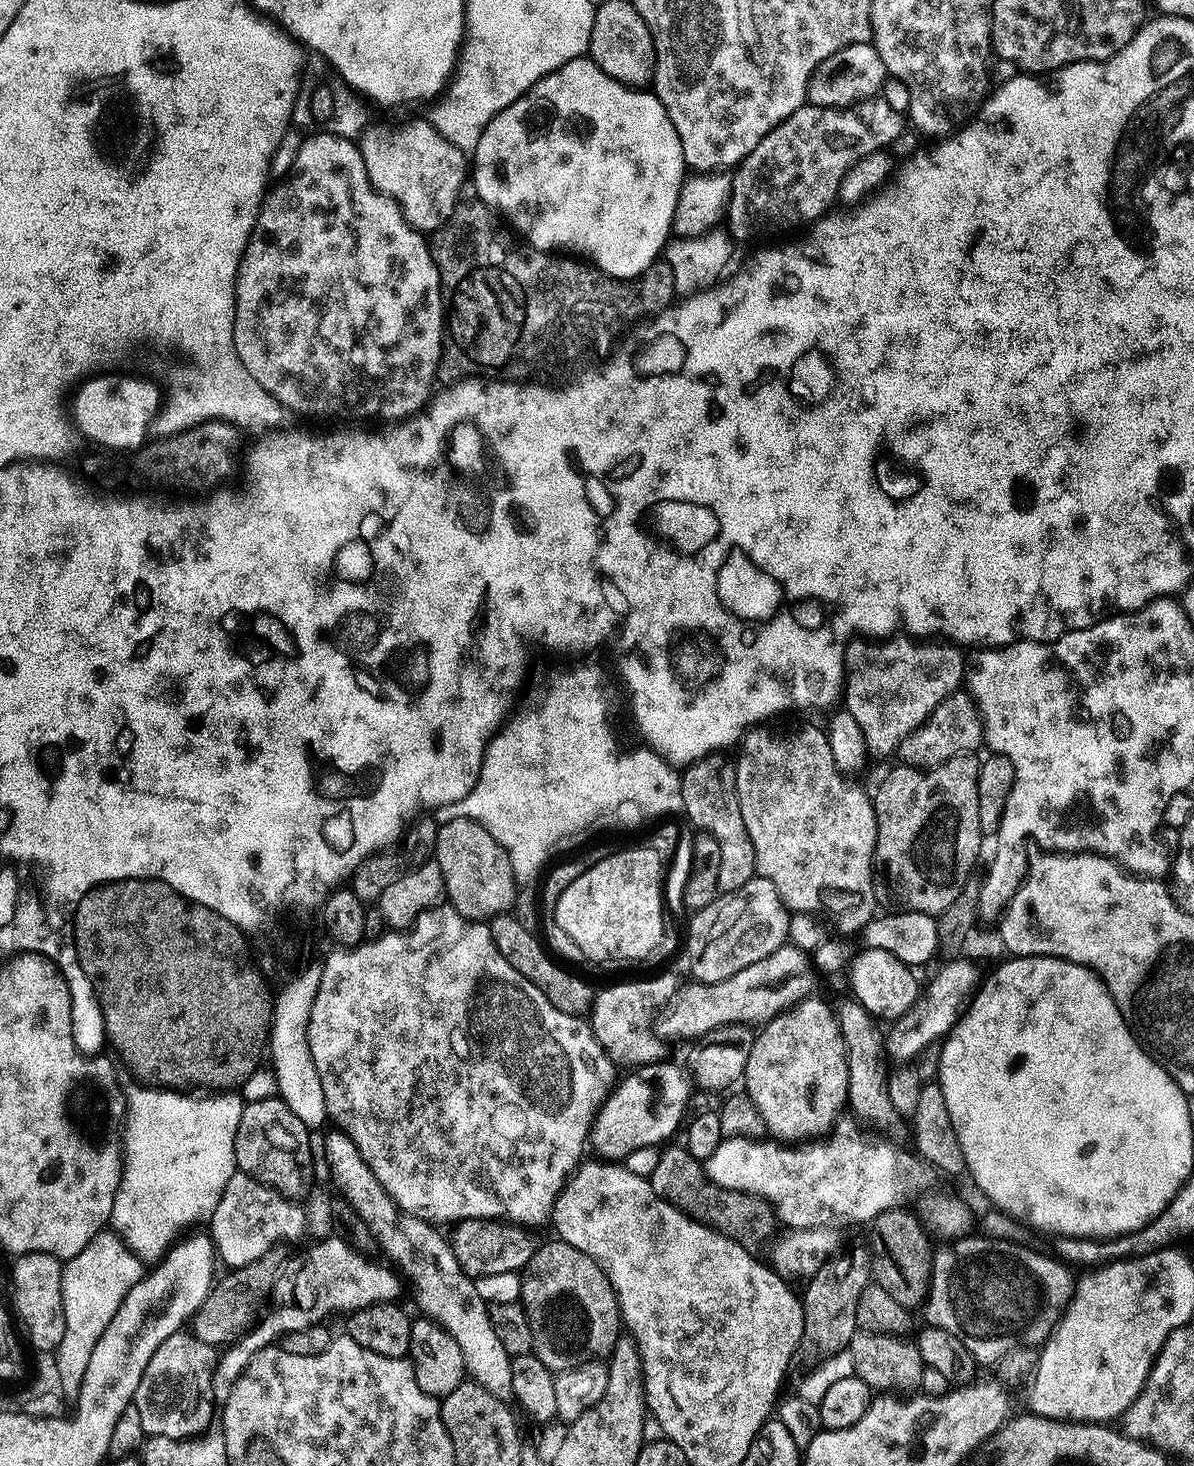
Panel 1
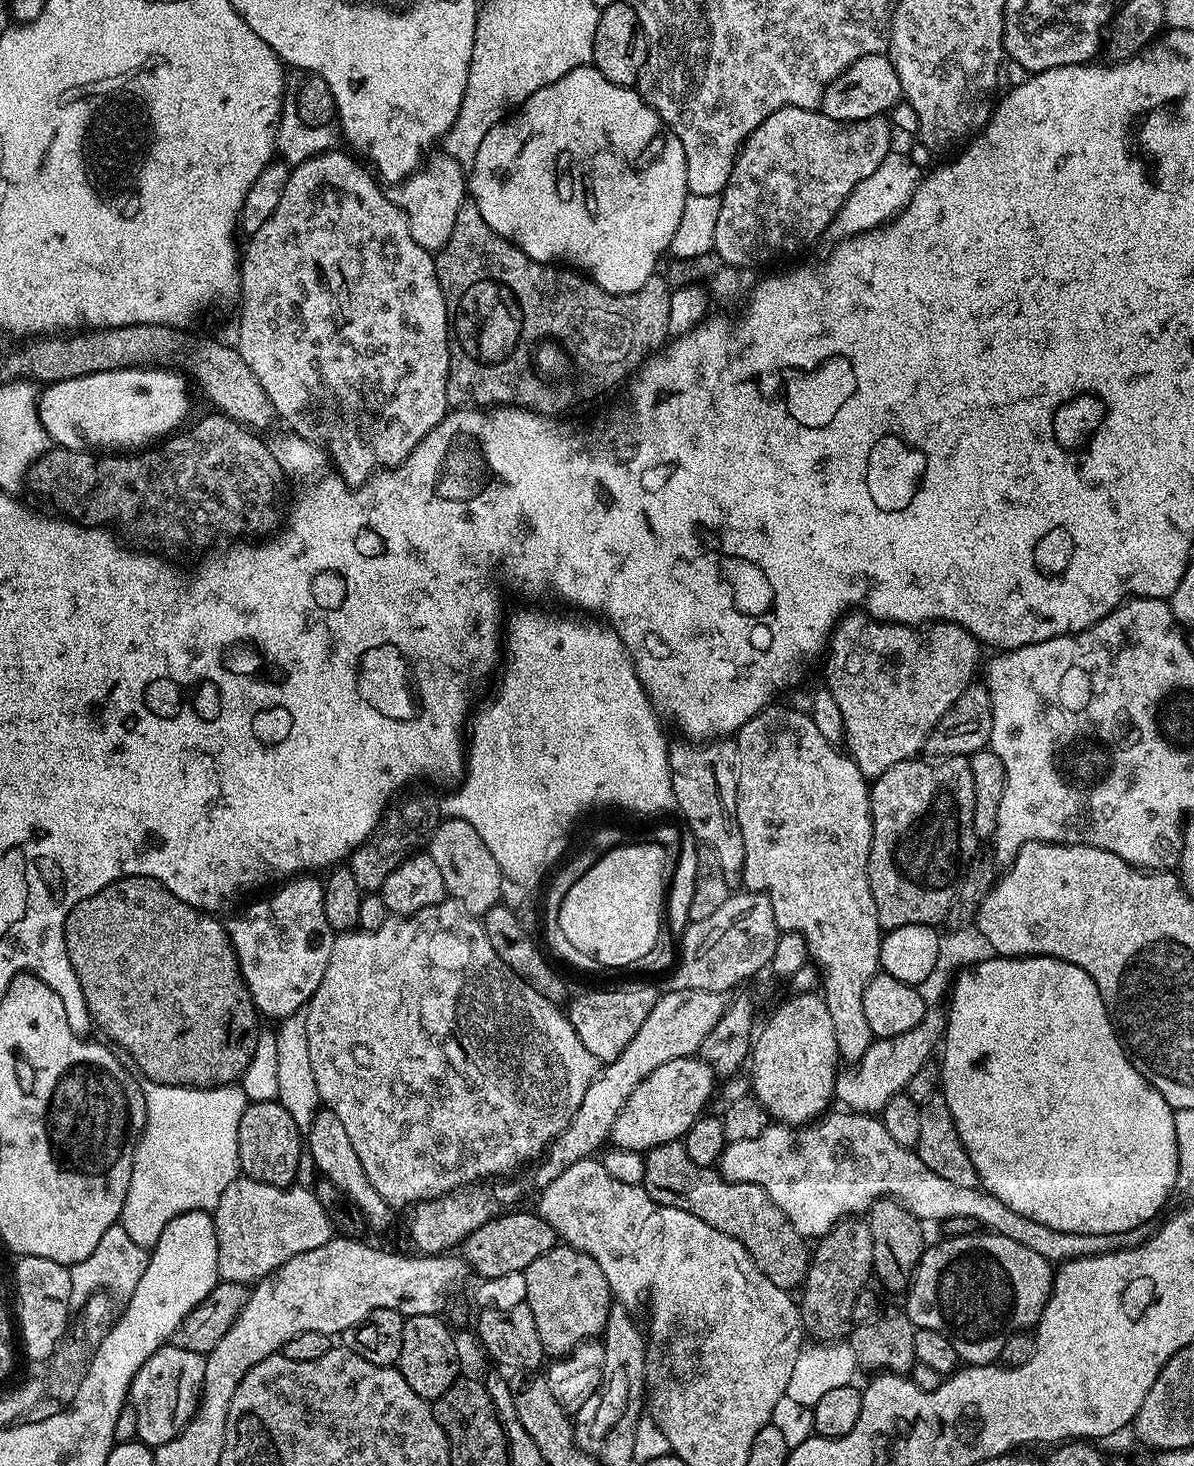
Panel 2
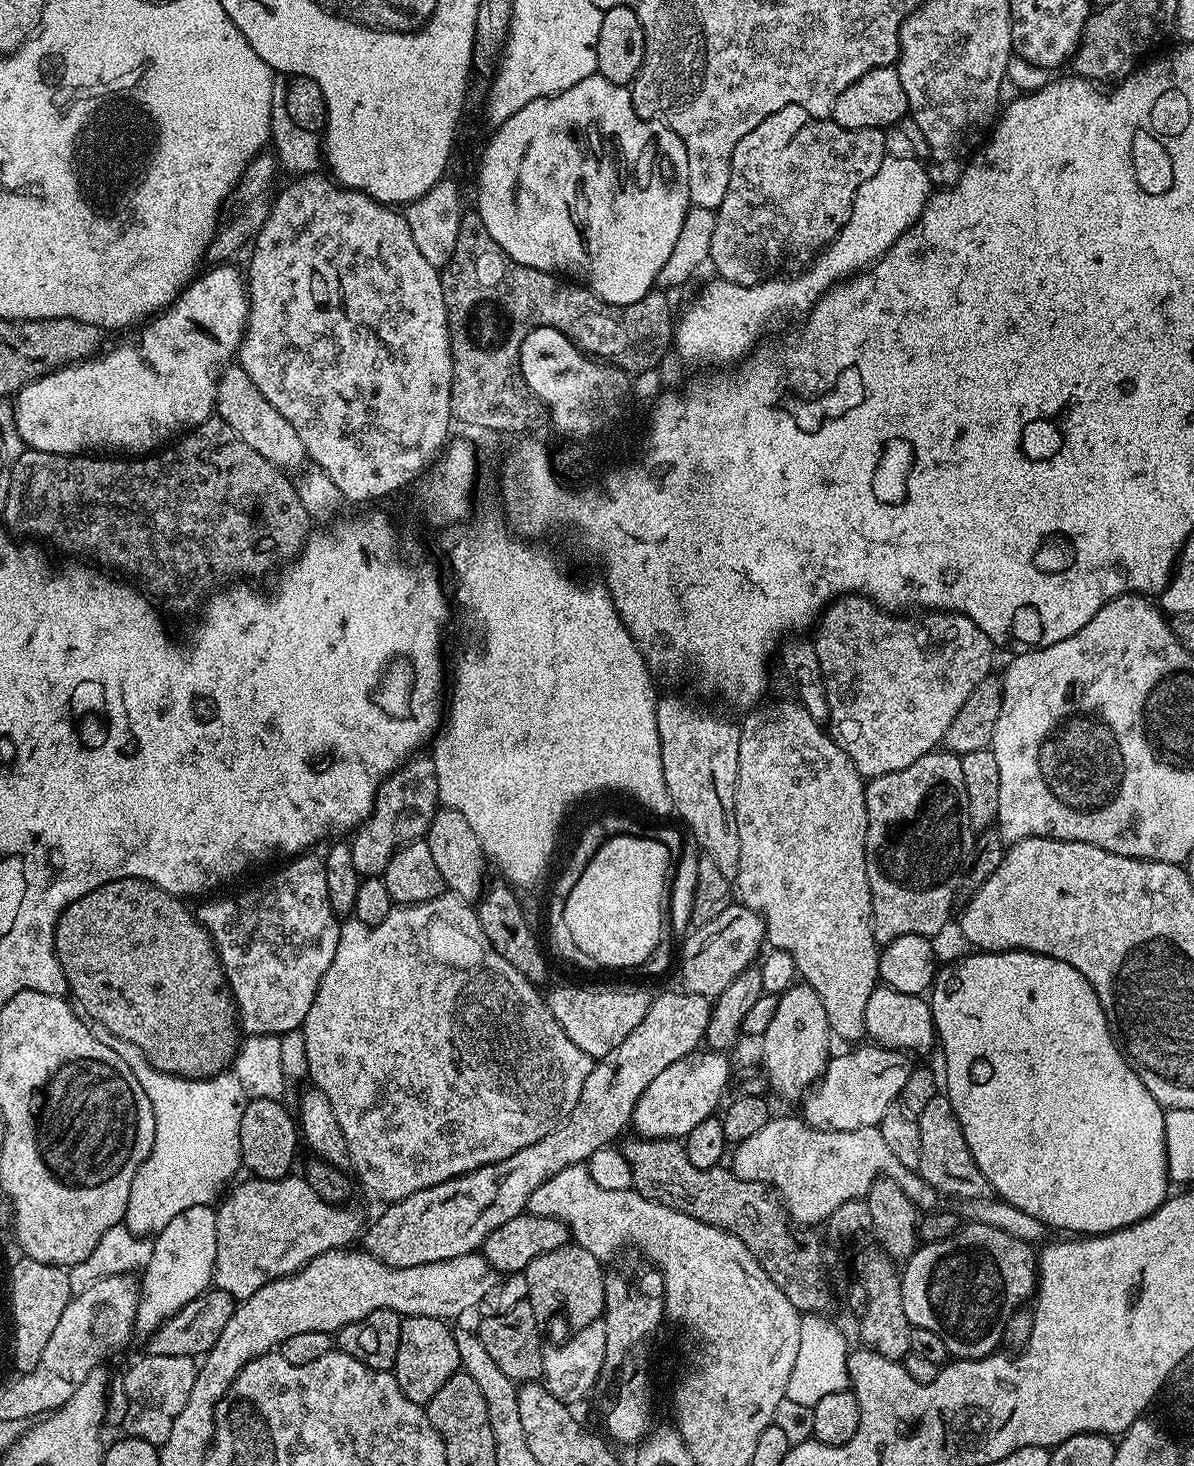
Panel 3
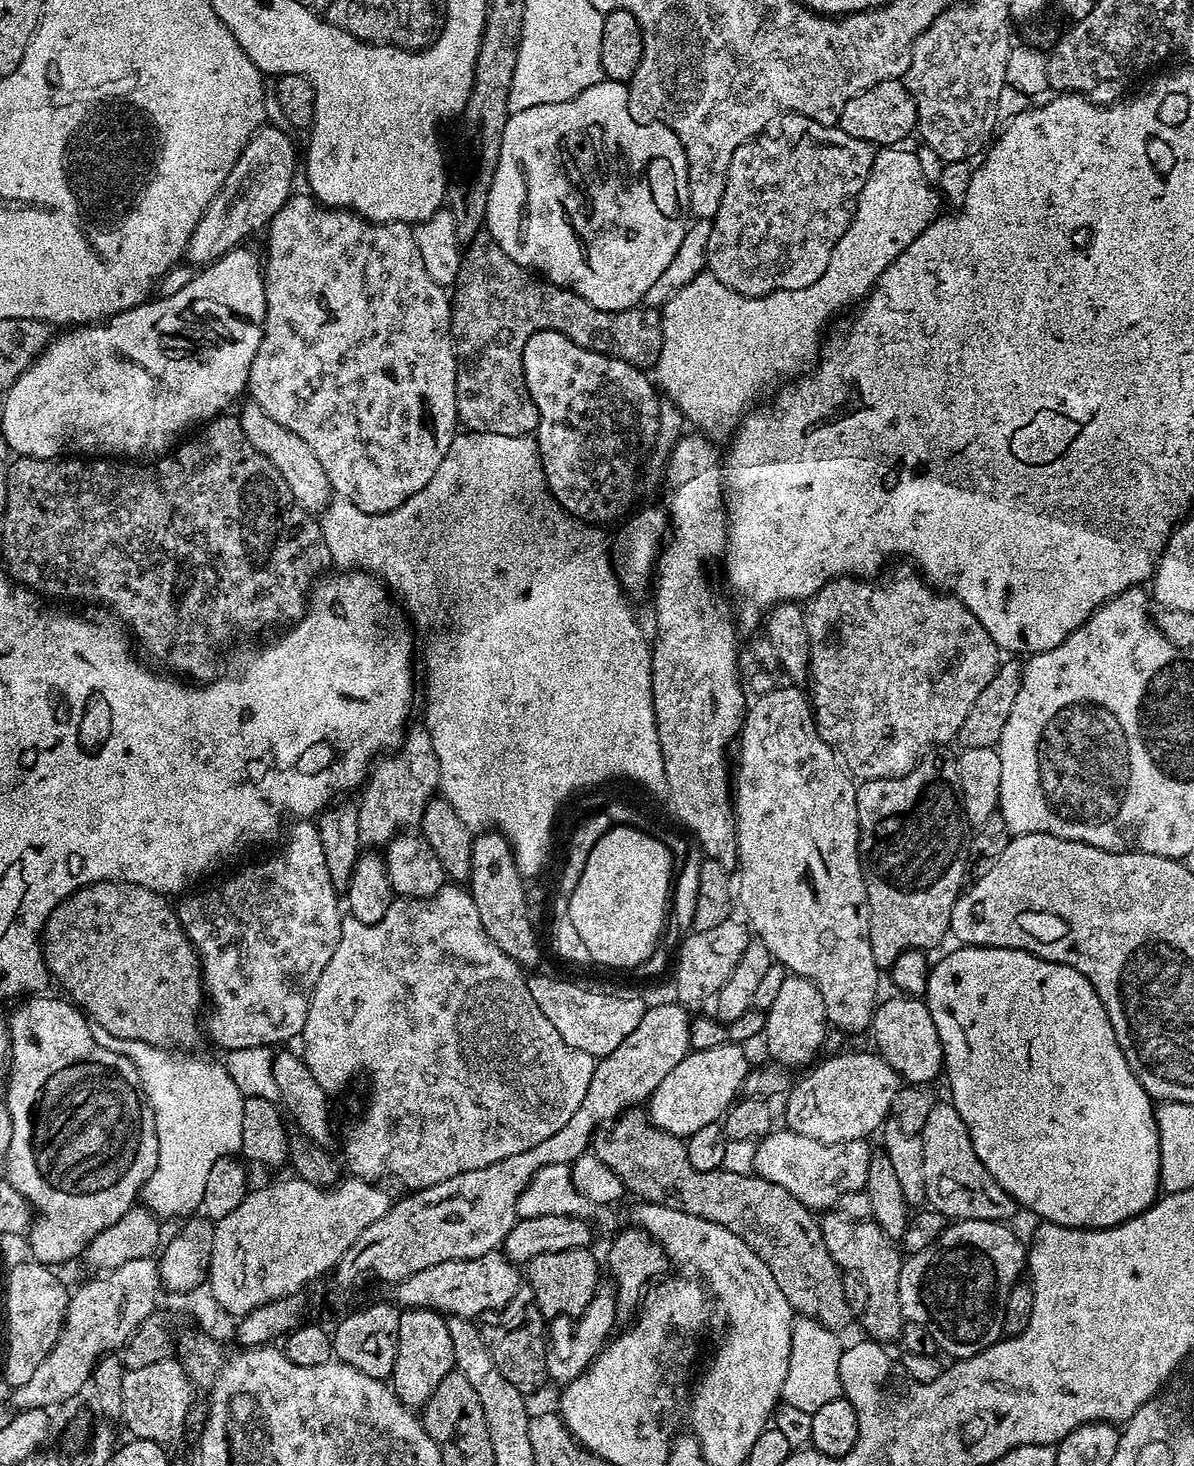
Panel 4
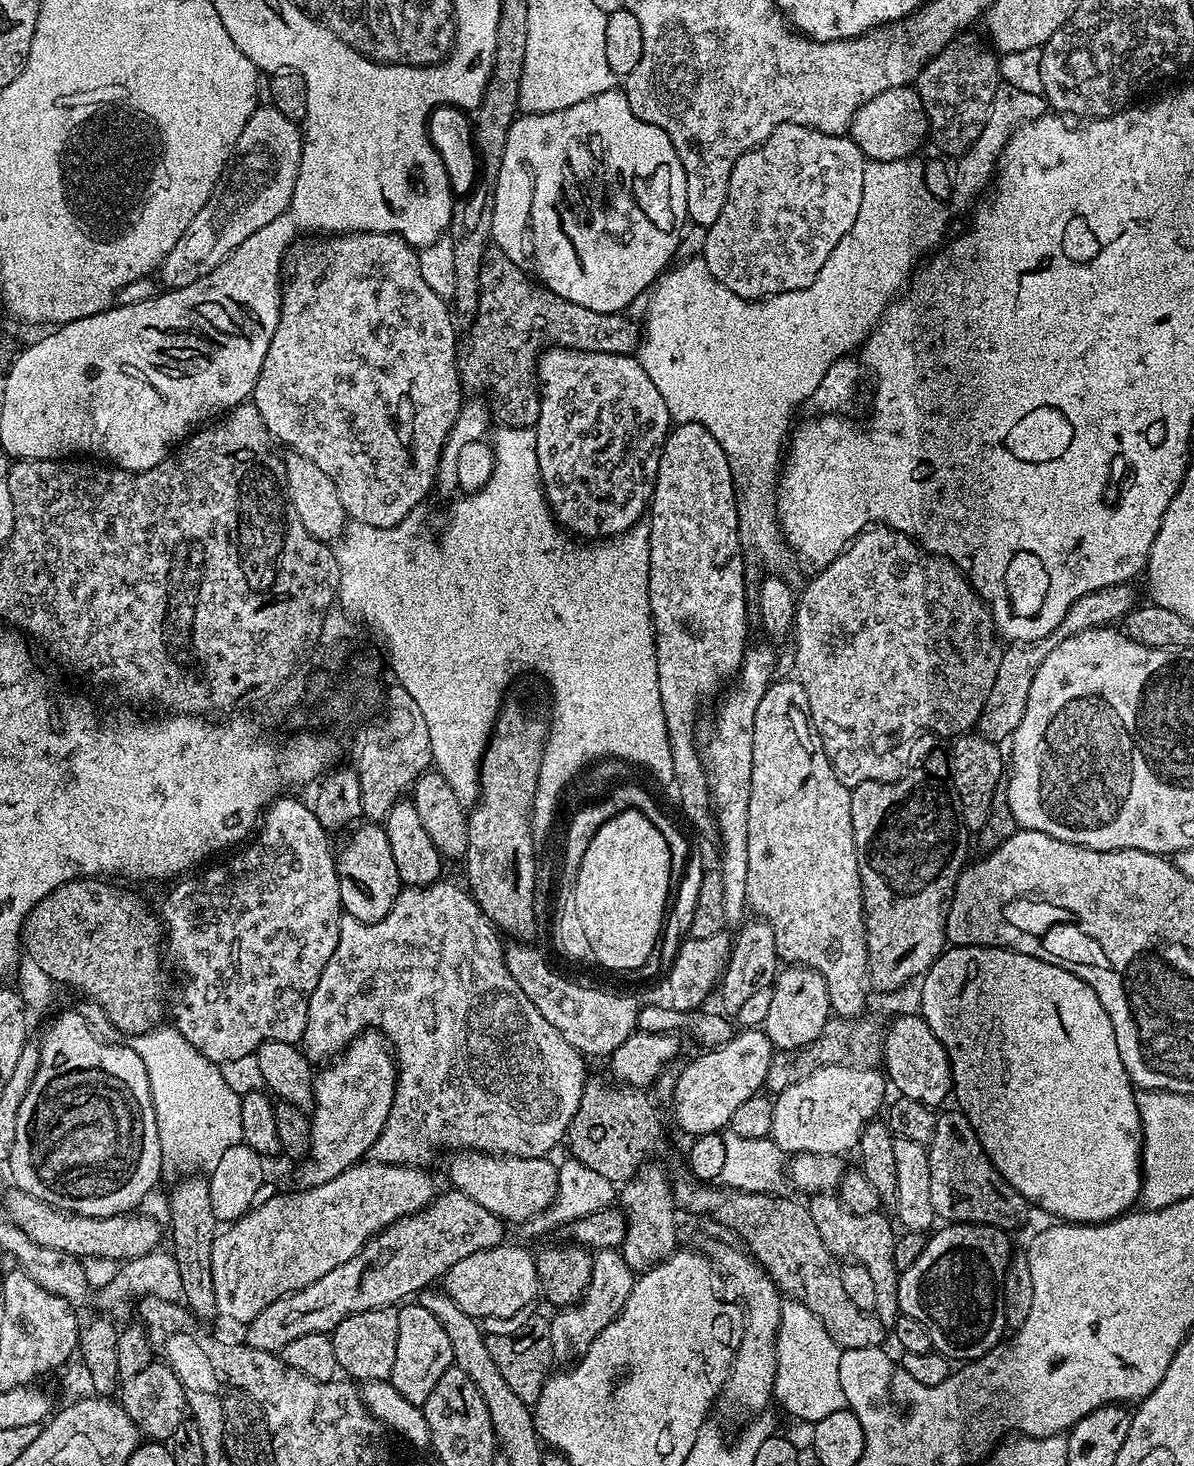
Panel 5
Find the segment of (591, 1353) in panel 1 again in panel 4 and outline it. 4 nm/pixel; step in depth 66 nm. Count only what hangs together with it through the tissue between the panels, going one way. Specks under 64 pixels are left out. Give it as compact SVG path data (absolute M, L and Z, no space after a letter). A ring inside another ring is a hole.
M591 1247L579 1248L578 1250L558 1250L554 1254L538 1254L538 1258L529 1260L526 1265L526 1280L532 1283L532 1292L536 1295L534 1299L534 1304L539 1308L541 1314L545 1318L551 1318L551 1316L572 1316L571 1318L578 1318L586 1310L586 1306L590 1306L590 1302L596 1297L598 1289L601 1287L602 1281L600 1281L600 1272L602 1276L602 1268L596 1265L596 1256L592 1253L593 1249Z

